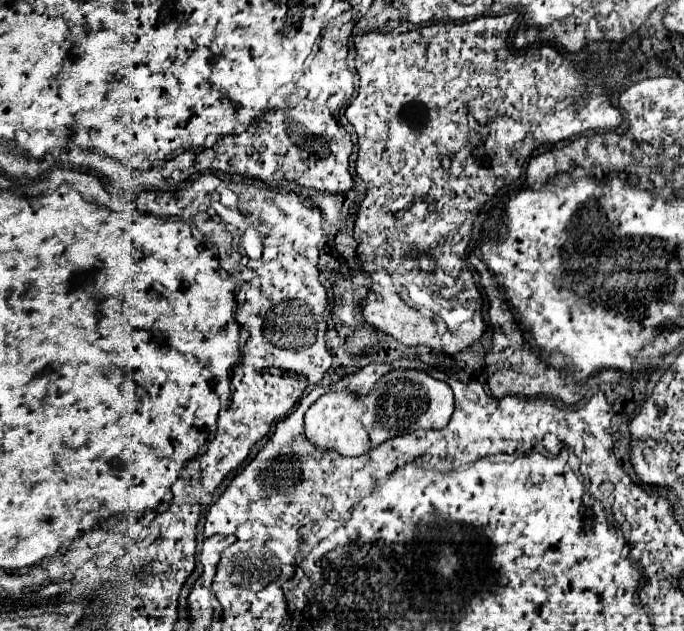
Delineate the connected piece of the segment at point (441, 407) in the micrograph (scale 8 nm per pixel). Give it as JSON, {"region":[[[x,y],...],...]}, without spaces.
{"region":[[[397,368],[397,370],[391,370],[387,376],[383,376],[373,388],[373,392],[367,394],[367,398],[359,398],[351,392],[341,392],[341,390],[323,394],[305,414],[305,434],[321,450],[333,450],[341,456],[361,456],[367,450],[387,442],[389,438],[409,434],[419,428],[445,428],[453,410],[455,410],[453,392],[447,382],[435,380],[423,370]]]}

